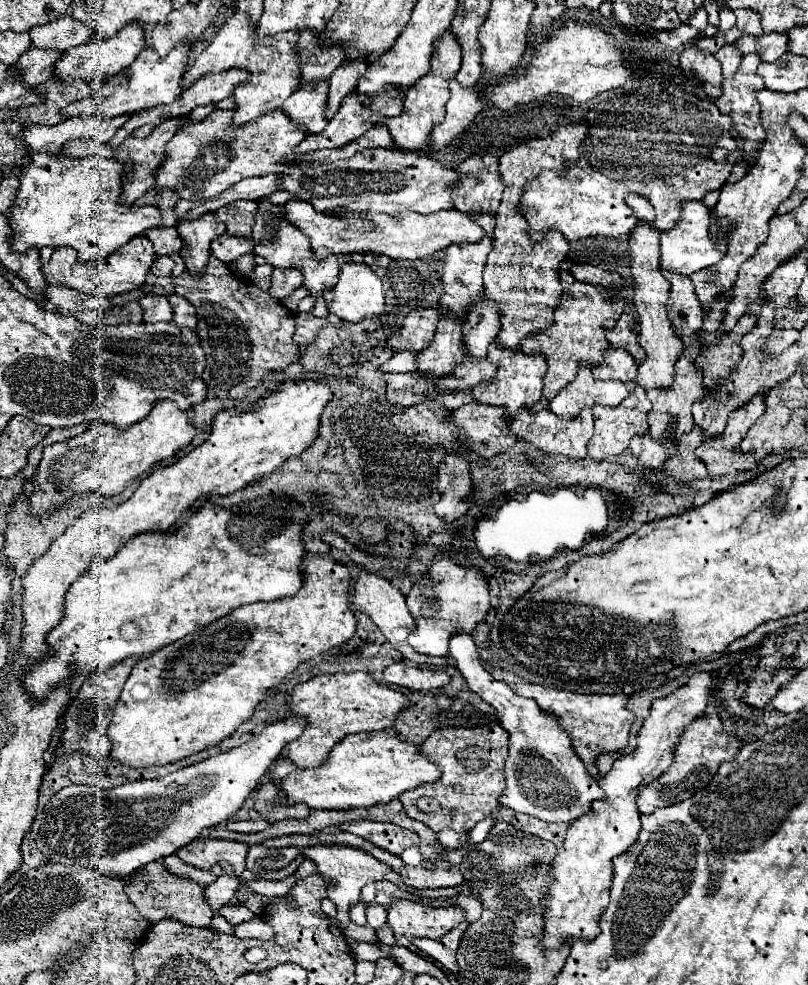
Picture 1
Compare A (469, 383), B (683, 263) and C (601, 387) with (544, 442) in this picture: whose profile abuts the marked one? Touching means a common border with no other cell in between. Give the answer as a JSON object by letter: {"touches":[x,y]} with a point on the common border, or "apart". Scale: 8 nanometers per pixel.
{"A":"apart","B":"apart","C":{"touches":[567,421]}}

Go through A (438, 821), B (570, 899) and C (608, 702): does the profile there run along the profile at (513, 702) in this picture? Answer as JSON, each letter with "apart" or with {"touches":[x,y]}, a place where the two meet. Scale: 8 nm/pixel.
{"A":{"touches":[505,761]},"B":{"touches":[592,801]},"C":{"touches":[550,713]}}

